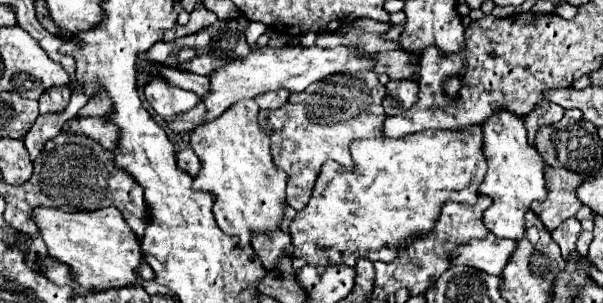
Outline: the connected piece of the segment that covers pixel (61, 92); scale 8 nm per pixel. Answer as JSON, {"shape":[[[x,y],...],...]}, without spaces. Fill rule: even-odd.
{"shape":[[[56,86],[56,88],[48,88],[42,96],[40,96],[40,114],[50,114],[50,112],[60,112],[66,108],[70,100],[70,90],[66,86]]]}

